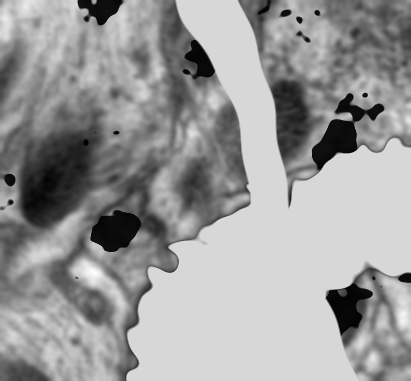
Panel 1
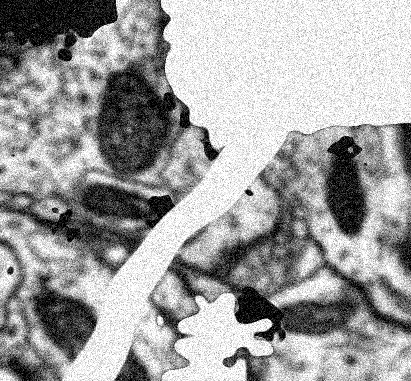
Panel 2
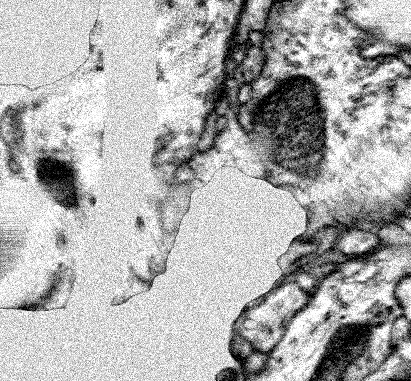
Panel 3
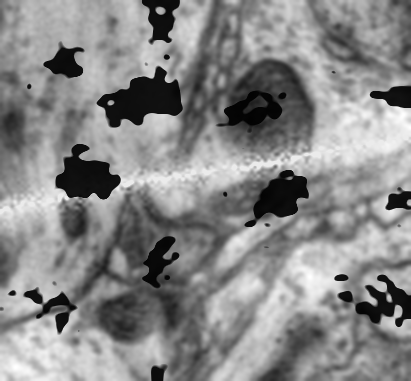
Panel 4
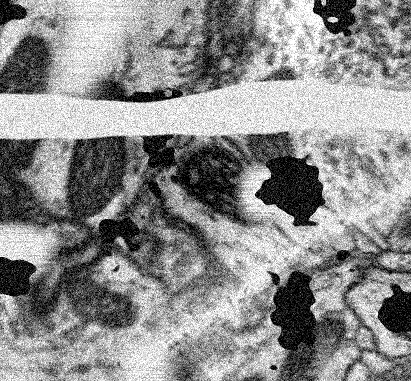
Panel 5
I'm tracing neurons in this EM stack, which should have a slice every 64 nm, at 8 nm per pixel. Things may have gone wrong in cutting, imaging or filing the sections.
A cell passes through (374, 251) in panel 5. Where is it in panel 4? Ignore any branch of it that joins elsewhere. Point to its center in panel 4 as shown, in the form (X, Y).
(343, 223)

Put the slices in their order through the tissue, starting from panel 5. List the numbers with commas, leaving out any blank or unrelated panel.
5, 1, 2, 3, 4

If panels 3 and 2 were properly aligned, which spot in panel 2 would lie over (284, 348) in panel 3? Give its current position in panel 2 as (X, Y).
(160, 332)

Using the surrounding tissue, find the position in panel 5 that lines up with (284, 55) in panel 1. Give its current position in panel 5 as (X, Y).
(281, 41)

